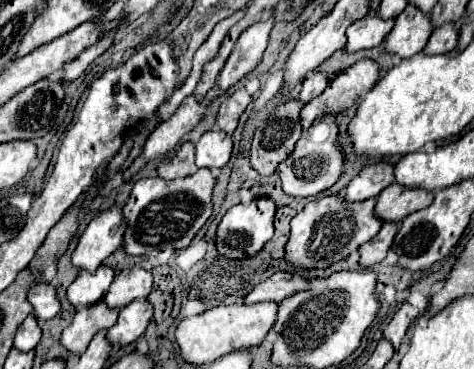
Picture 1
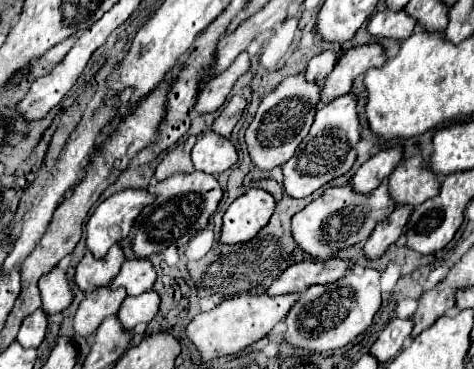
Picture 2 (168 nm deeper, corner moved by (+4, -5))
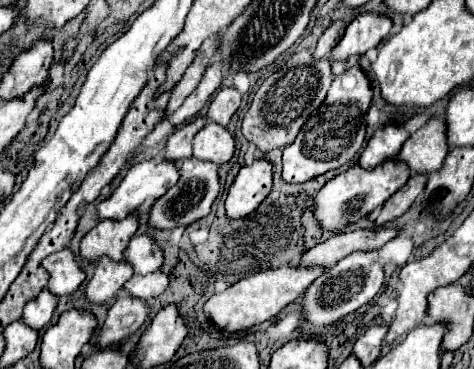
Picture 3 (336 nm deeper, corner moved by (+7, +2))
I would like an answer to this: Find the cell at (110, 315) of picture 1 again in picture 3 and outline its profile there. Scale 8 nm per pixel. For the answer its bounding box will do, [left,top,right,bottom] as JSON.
[86,256,134,304]

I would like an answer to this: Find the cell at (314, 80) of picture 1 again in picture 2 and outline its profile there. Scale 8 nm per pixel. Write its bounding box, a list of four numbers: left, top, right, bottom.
[305,51,337,83]

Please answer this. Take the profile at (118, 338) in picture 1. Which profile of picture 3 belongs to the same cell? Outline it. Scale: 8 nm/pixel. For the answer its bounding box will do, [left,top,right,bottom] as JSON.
[124,270,168,300]

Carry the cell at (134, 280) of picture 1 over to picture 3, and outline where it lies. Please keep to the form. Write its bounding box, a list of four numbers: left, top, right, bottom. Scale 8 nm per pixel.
[124,234,164,274]

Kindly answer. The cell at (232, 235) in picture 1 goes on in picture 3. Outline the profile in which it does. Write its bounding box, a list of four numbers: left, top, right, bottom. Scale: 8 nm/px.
[226,158,274,218]

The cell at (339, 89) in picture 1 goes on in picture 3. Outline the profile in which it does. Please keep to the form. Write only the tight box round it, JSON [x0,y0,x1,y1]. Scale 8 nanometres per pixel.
[332,14,392,62]

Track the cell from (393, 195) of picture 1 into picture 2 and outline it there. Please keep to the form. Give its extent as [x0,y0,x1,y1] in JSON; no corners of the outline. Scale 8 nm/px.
[389,157,441,207]

